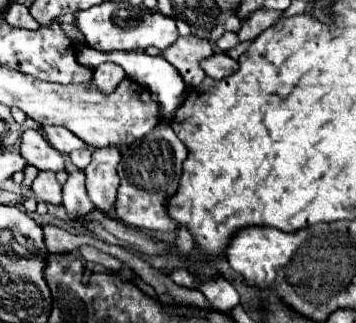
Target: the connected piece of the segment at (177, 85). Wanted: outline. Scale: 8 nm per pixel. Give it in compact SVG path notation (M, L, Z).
M79 46L77 62L91 70L95 70L103 62L115 62L115 64L123 66L123 70L127 72L127 78L131 78L133 82L139 82L149 92L157 94L159 106L161 106L161 118L165 118L165 120L171 120L175 110L183 104L183 98L185 98L183 94L187 92L187 86L183 86L183 78L179 78L179 72L171 64L167 64L163 56L149 56L147 52L119 52L119 50L117 52L99 52L89 46Z

